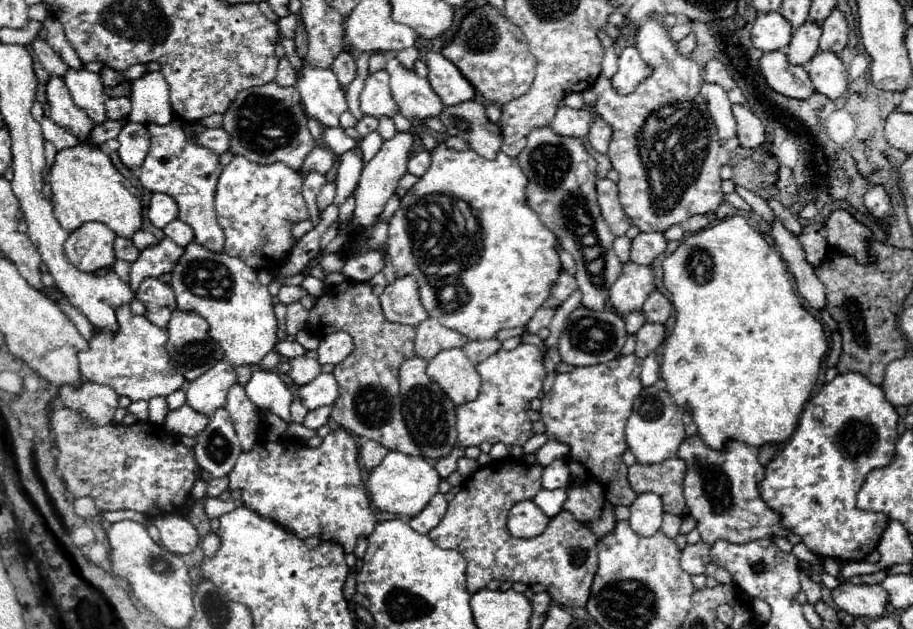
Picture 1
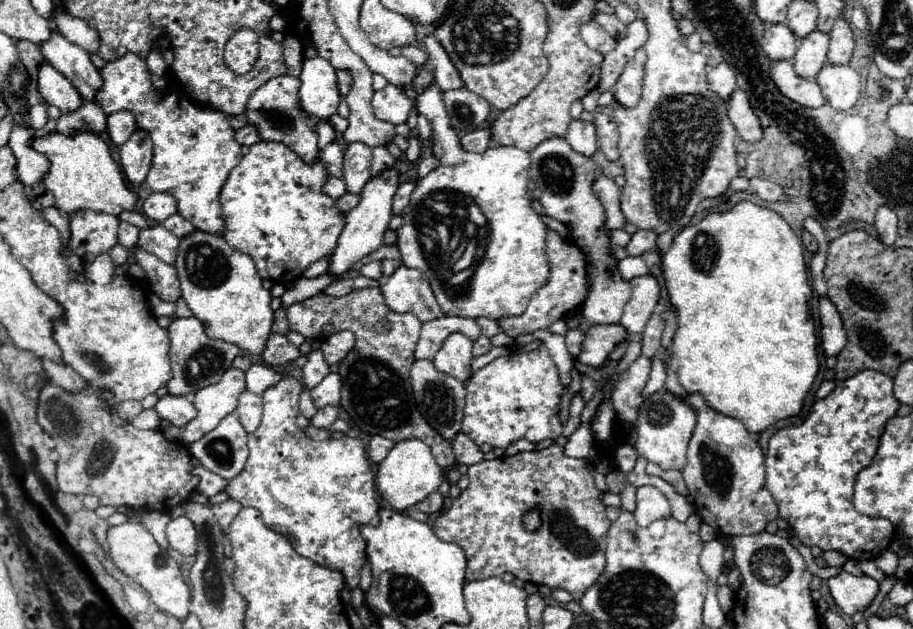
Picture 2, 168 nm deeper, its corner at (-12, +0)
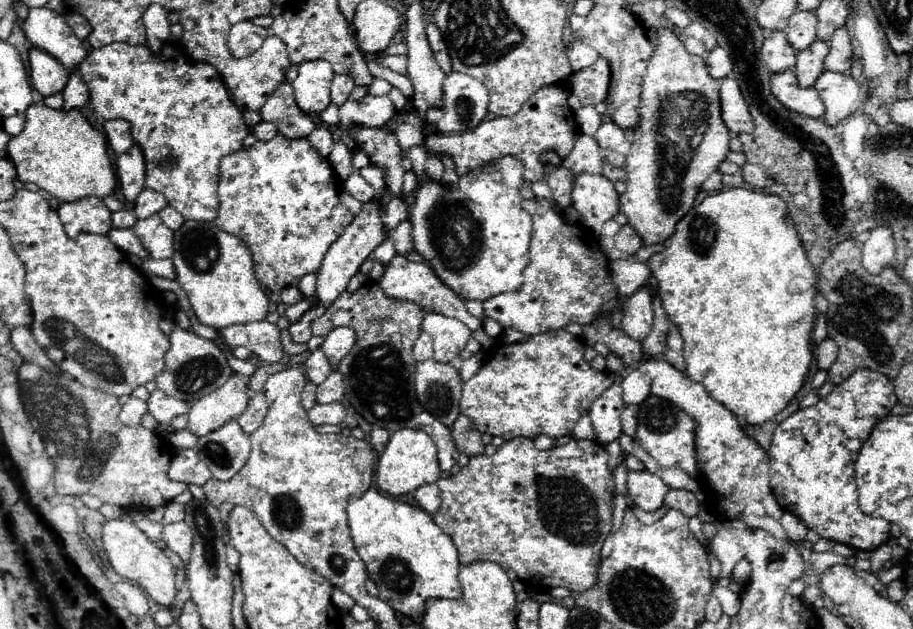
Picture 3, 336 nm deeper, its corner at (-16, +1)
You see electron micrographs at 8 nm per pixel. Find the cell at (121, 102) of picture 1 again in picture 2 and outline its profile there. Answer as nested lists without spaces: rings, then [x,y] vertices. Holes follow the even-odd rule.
[[[116,112],[116,114],[108,116],[106,132],[110,134],[110,140],[116,146],[122,146],[134,130],[136,130],[136,120],[134,120],[132,112]]]

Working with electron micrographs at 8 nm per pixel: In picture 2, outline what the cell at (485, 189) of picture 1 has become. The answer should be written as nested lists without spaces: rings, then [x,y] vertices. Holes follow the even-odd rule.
[[[426,62],[418,66],[418,72],[412,80],[412,88],[416,92],[414,106],[420,114],[424,114],[432,124],[434,138],[434,156],[440,160],[440,168],[430,172],[426,178],[420,178],[416,190],[412,192],[408,210],[404,210],[404,224],[398,230],[398,250],[402,254],[402,264],[410,268],[418,268],[426,274],[432,292],[436,294],[438,304],[448,316],[466,316],[466,318],[500,318],[500,316],[518,316],[524,312],[524,304],[532,298],[532,292],[548,280],[548,258],[544,256],[546,232],[548,226],[540,220],[540,216],[532,210],[532,200],[528,196],[528,168],[530,154],[512,148],[512,146],[492,146],[482,154],[466,152],[460,146],[456,132],[450,128],[450,118],[444,106],[442,90],[434,80],[432,64]],[[470,204],[480,208],[484,216],[484,224],[474,224],[474,214],[470,214]],[[472,250],[472,258],[464,258],[464,280],[460,280],[460,272],[454,272],[454,258],[462,258],[464,252]]]

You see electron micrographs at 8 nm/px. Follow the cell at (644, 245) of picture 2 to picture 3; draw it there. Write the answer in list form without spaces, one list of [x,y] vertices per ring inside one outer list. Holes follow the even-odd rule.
[[[624,225],[622,231],[616,235],[616,247],[630,255],[634,255],[642,245],[644,245],[644,239],[640,239],[640,235],[636,235],[636,229],[632,225]]]

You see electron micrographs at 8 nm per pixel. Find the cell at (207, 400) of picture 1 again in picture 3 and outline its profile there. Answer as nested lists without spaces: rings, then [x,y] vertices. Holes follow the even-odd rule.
[[[232,373],[224,385],[216,391],[192,401],[188,413],[188,427],[194,435],[202,437],[212,429],[218,429],[228,419],[238,417],[248,403],[248,381],[238,373]]]

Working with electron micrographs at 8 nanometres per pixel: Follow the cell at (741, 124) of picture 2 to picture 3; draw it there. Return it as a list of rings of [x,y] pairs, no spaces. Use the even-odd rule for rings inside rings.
[[[726,77],[722,83],[722,115],[728,125],[728,129],[736,135],[740,133],[752,133],[754,131],[754,119],[750,115],[748,103],[744,101],[740,93],[740,85],[734,77]]]

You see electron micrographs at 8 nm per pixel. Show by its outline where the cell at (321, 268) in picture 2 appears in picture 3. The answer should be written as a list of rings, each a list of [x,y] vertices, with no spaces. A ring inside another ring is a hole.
[[[308,273],[308,275],[304,275],[304,277],[298,281],[298,287],[302,289],[302,293],[304,293],[306,297],[312,297],[312,295],[316,293],[316,279],[318,279],[316,273]]]

